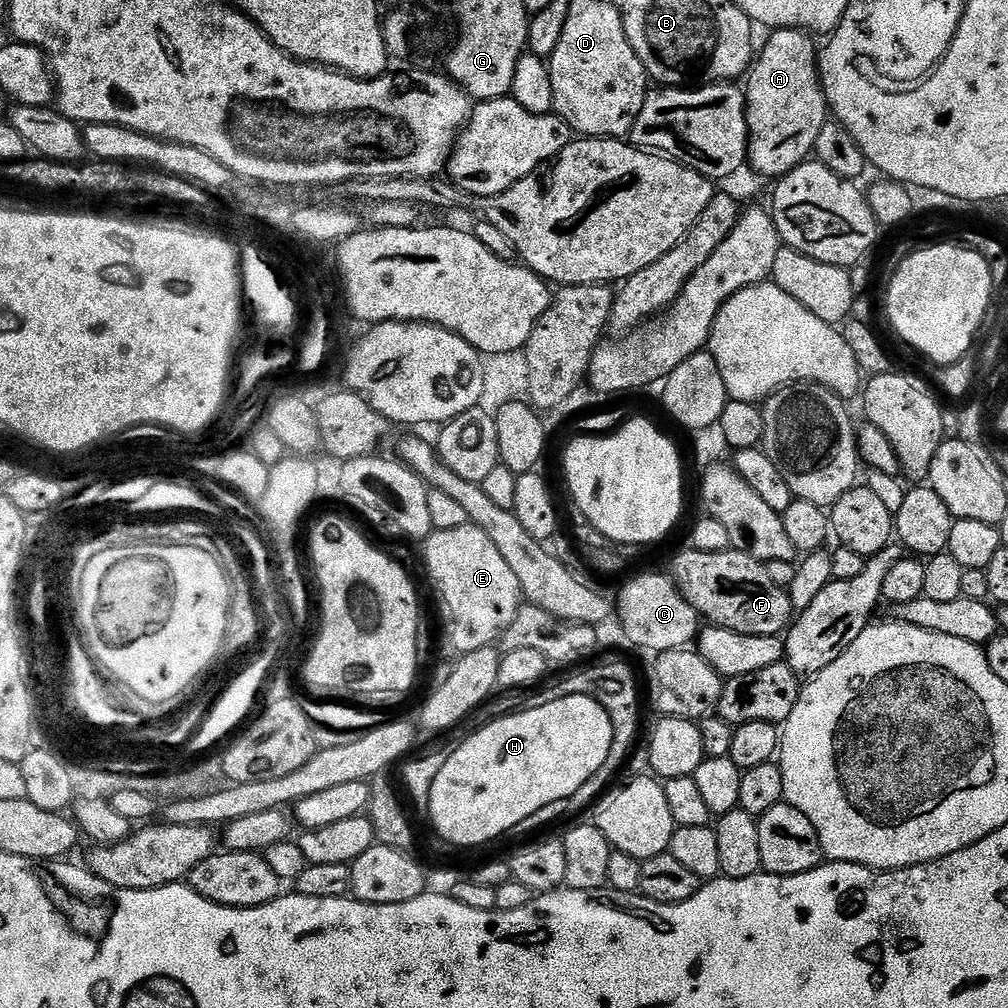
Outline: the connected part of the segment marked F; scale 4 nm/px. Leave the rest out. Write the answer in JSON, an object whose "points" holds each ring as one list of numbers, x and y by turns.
{"points":[[693,546,687,549,673,558,670,574,681,594,713,627,750,637,777,636,791,627,796,616,792,600,787,589,771,581,761,561,733,548,712,552]]}

